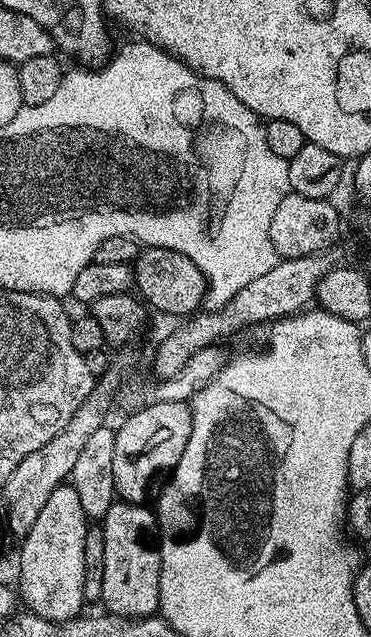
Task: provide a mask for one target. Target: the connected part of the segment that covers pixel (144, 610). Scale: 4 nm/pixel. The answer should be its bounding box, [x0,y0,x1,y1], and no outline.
[100,499,160,617]

